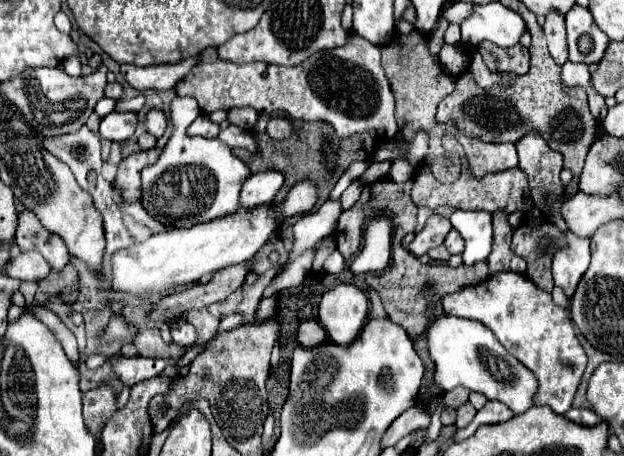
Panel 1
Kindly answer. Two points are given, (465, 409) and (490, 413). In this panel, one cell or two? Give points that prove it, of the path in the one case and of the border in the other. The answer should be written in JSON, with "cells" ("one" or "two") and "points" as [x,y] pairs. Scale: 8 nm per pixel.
{"cells":"two","points":[[458,430],[466,428],[473,421],[473,418],[475,418],[478,411]]}

